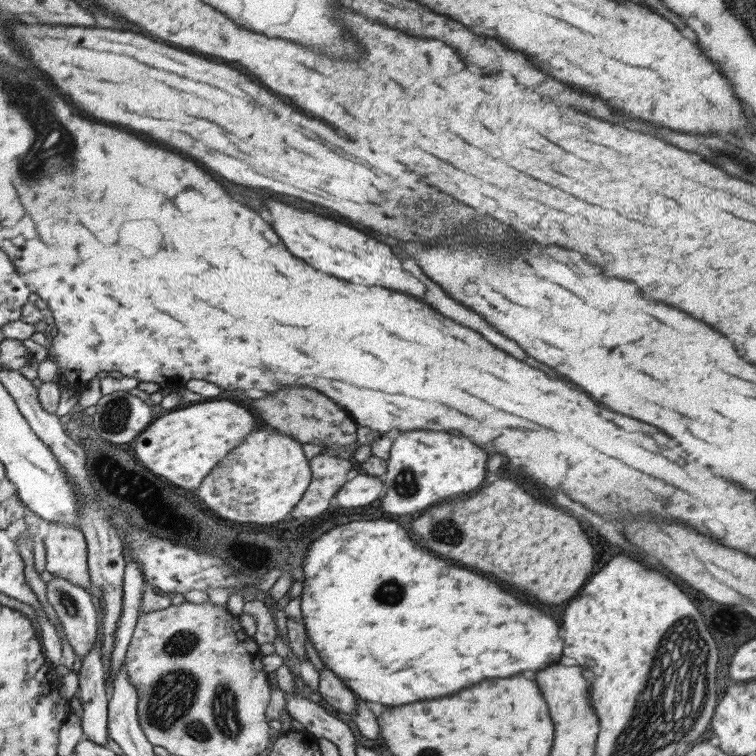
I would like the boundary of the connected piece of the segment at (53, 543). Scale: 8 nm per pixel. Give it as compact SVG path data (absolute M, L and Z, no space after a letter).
M55 522L42 523L41 528L44 570L86 590L90 586L90 576L86 567L86 542L81 530Z

